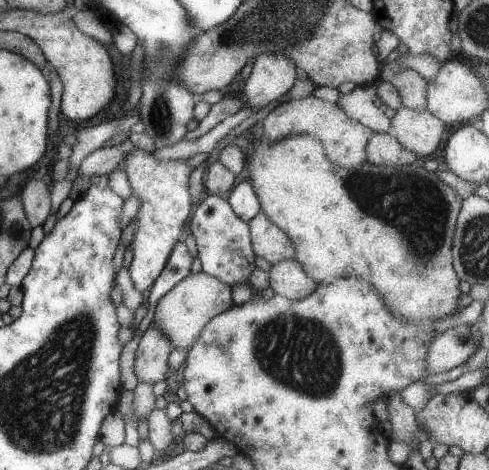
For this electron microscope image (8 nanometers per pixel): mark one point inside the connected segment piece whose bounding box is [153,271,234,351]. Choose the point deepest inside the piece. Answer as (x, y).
(182, 313)

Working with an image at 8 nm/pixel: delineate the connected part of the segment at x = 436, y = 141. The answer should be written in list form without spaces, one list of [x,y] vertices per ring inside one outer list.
[[[400,107],[391,119],[390,134],[414,154],[430,156],[440,146],[444,130],[446,126],[432,112]]]

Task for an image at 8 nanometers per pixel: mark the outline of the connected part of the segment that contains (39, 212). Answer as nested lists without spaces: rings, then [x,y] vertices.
[[[32,178],[24,186],[21,198],[31,225],[33,227],[42,225],[52,210],[49,186],[42,180]]]

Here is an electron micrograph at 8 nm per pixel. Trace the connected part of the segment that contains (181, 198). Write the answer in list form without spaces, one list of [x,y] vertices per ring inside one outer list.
[[[136,149],[126,155],[121,167],[126,171],[132,186],[132,196],[140,200],[140,208],[134,218],[136,234],[131,242],[133,259],[128,272],[134,288],[142,293],[155,284],[156,278],[167,266],[172,249],[180,240],[182,232],[185,232],[184,224],[192,216],[192,166],[188,166],[185,160],[156,160],[153,152]]]

